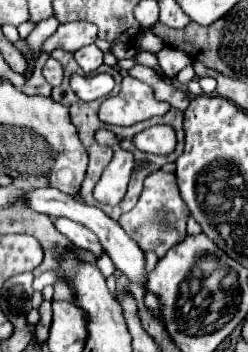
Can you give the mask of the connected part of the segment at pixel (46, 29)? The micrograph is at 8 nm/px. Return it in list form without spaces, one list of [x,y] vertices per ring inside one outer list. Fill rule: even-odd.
[[[50,16],[48,20],[42,20],[42,22],[36,24],[36,28],[34,28],[34,30],[30,32],[30,36],[28,36],[28,46],[30,46],[30,50],[32,50],[34,56],[40,56],[40,46],[42,46],[42,42],[44,42],[58,26],[59,22],[54,16]]]

